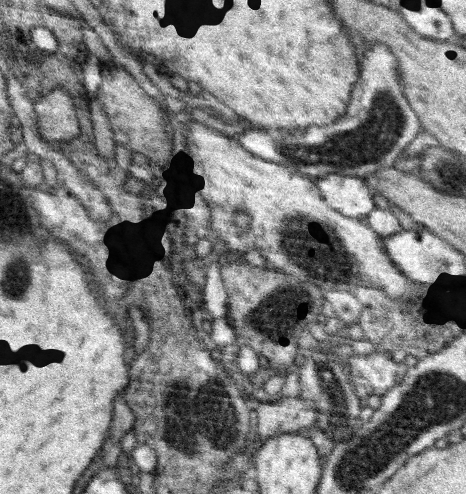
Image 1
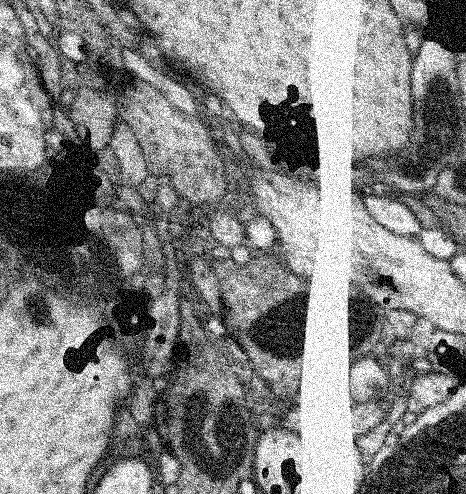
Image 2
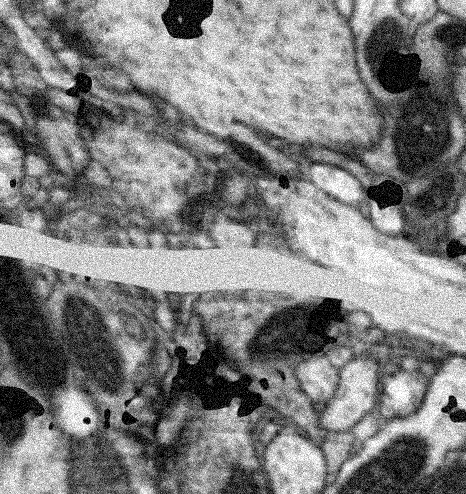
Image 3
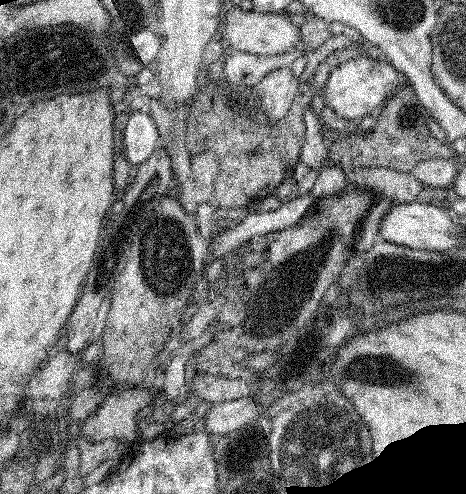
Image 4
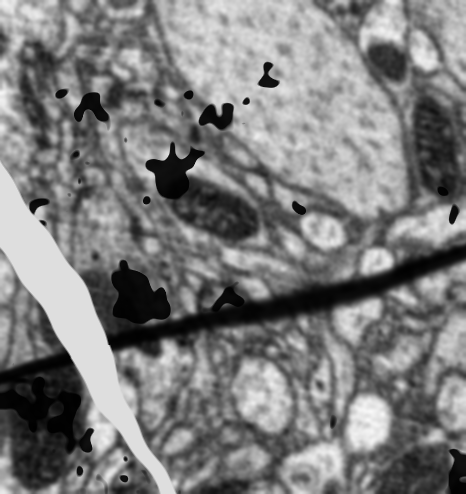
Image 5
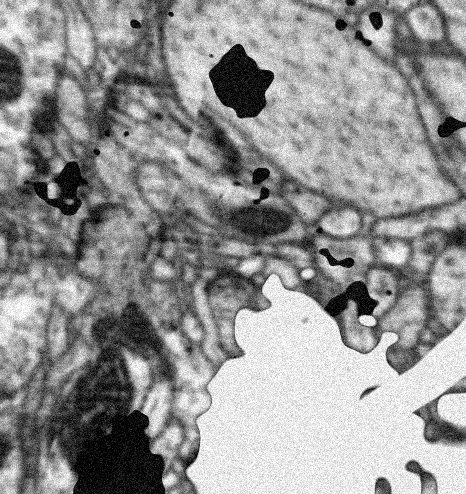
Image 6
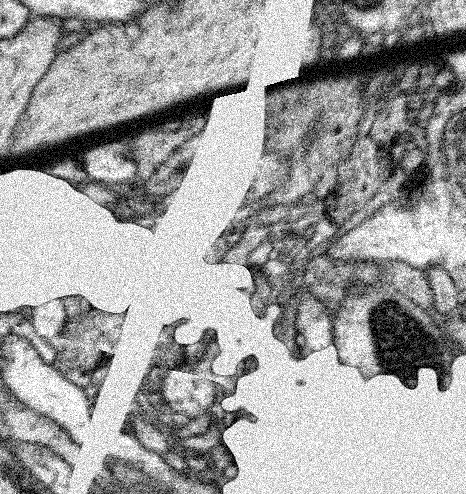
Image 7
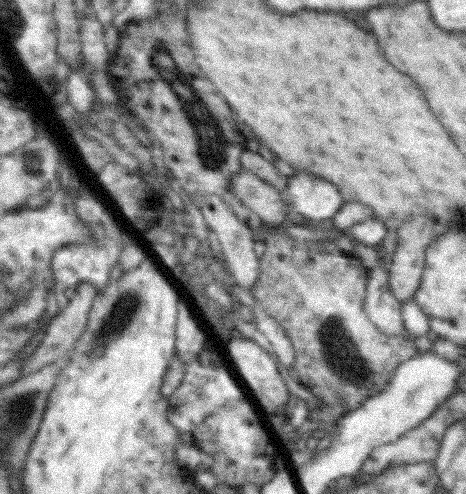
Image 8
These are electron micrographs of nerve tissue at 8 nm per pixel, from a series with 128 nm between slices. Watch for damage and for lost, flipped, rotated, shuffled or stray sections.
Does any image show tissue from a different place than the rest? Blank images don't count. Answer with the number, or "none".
none

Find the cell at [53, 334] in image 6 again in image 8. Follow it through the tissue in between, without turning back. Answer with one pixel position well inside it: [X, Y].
[64, 330]

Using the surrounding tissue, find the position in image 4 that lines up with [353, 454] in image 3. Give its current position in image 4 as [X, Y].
[343, 30]

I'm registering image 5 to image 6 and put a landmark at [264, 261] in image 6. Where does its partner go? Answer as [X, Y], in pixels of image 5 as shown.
[252, 276]

